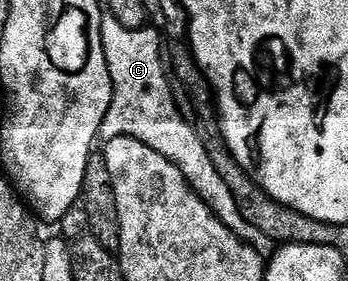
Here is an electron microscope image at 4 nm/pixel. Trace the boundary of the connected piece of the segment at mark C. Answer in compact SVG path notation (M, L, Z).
M110 16L103 19L103 47L105 60L109 64L111 77L111 103L109 112L105 112L103 123L99 129L98 141L106 144L118 138L136 138L141 144L149 144L153 152L161 152L165 160L169 160L185 176L185 180L199 193L201 200L210 206L214 214L233 231L242 242L248 242L254 250L267 256L272 253L273 243L265 232L253 228L245 216L241 216L241 208L237 208L237 200L229 193L229 187L217 168L213 168L213 160L209 160L209 152L205 152L205 144L201 144L201 136L193 132L193 124L185 120L175 102L175 91L169 77L165 61L165 46L158 29L144 28L130 30Z

